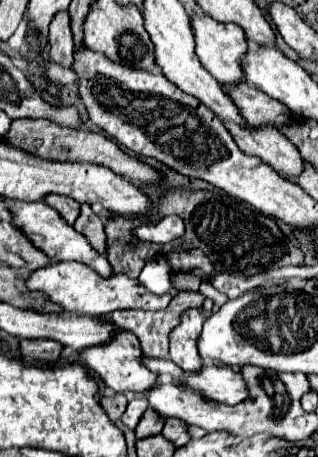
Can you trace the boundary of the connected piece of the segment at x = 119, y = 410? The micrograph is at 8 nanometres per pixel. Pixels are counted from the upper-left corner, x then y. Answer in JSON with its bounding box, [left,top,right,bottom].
[101,393,127,421]

